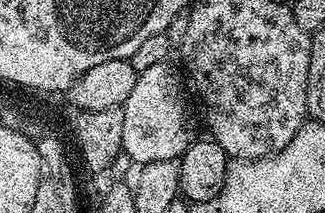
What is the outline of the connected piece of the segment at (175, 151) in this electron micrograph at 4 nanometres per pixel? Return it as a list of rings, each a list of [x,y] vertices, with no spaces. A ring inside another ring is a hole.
[[[162,61],[154,67],[148,67],[137,74],[133,83],[133,91],[129,91],[129,99],[122,105],[125,128],[121,130],[123,153],[135,160],[136,166],[145,163],[157,163],[161,159],[177,159],[190,147],[193,140],[191,134],[191,109],[187,106],[187,97],[183,94],[185,81],[180,70],[171,66],[171,63]]]

